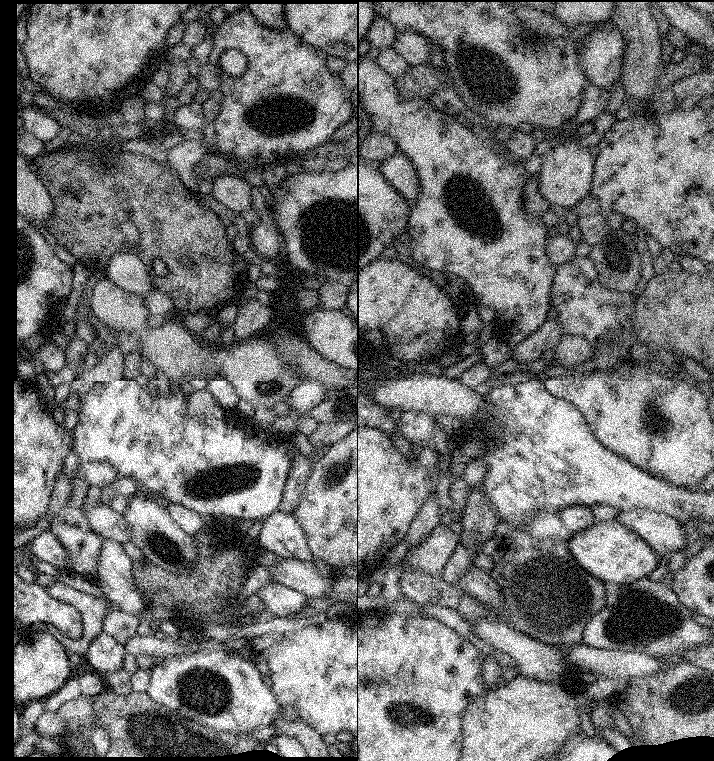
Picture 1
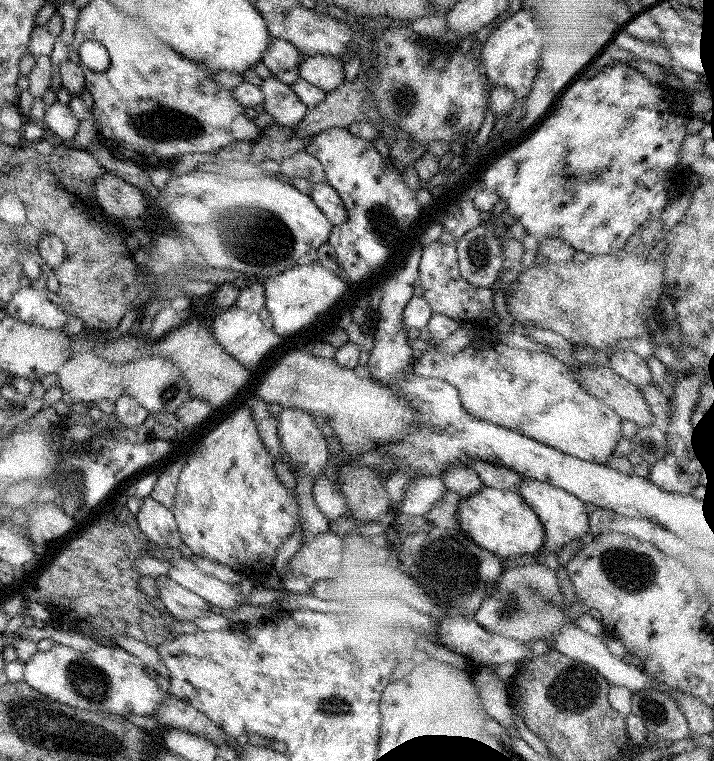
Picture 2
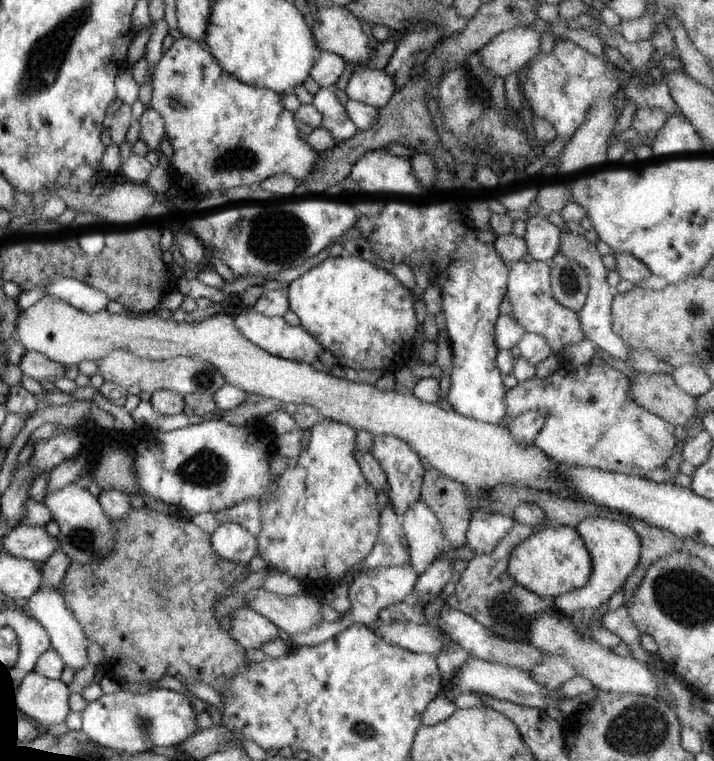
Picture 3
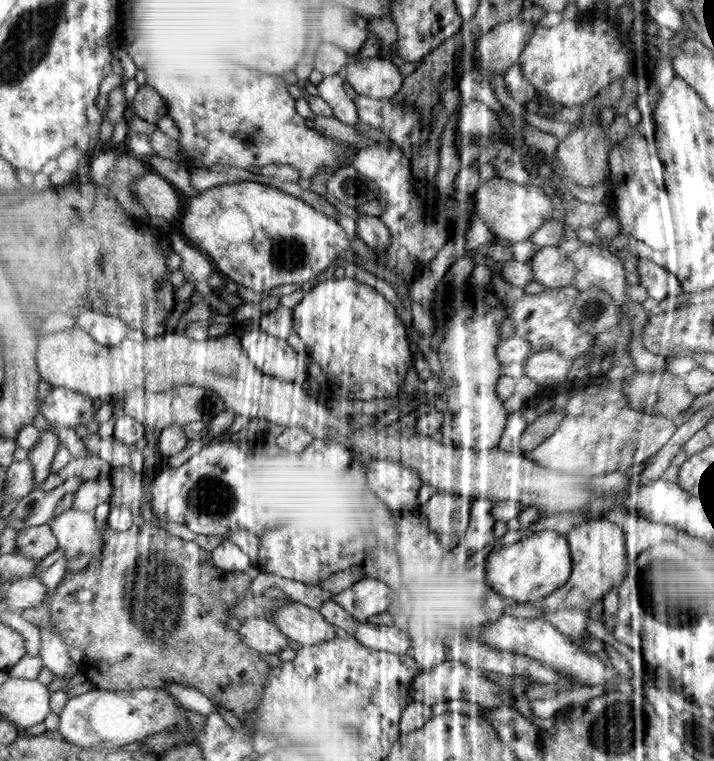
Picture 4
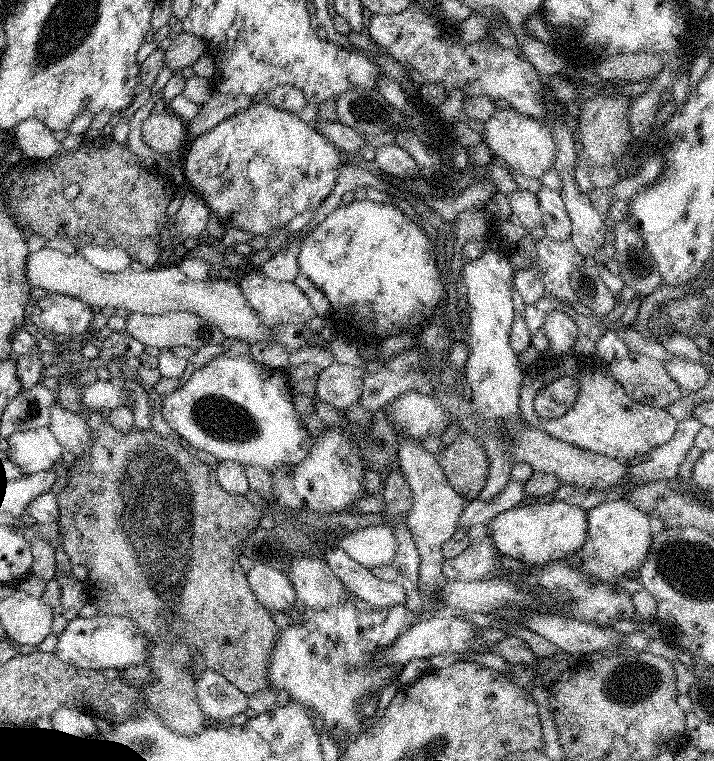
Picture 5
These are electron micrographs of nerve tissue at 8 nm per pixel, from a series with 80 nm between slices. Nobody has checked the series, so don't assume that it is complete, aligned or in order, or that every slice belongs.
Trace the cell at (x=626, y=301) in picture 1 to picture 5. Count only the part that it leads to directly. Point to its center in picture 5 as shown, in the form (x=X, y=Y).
(x=556, y=261)

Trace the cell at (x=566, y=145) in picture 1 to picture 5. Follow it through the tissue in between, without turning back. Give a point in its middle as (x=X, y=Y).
(x=524, y=144)

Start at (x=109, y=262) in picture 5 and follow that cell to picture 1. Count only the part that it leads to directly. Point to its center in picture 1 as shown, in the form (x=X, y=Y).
(x=129, y=271)

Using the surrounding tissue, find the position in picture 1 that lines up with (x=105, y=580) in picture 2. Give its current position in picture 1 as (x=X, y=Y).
(x=225, y=596)

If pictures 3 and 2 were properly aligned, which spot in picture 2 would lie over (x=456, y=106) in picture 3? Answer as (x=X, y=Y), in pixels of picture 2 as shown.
(x=409, y=80)

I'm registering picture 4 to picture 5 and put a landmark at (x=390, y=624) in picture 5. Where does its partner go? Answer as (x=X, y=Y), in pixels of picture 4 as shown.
(x=386, y=667)

